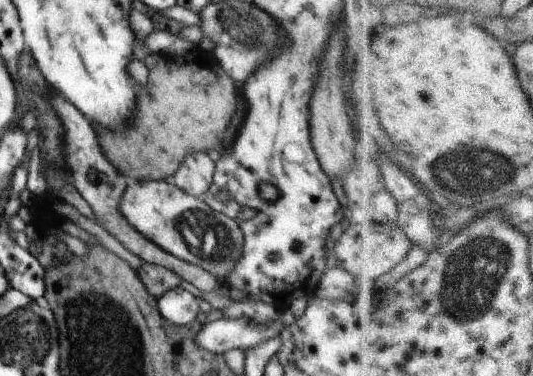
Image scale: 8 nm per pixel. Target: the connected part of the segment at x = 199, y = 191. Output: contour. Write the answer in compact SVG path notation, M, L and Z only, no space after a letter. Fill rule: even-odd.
M191 154L185 157L170 181L191 196L202 197L211 186L216 163L209 154Z

